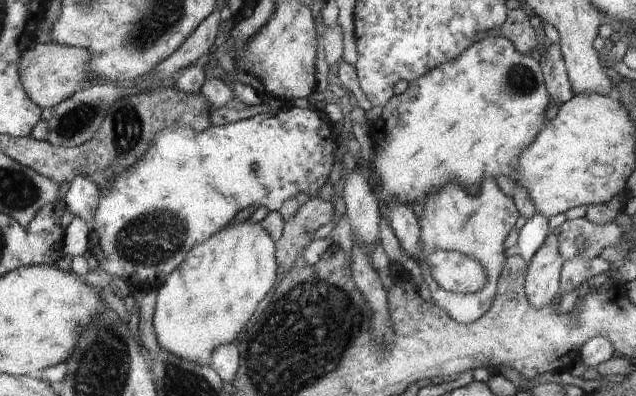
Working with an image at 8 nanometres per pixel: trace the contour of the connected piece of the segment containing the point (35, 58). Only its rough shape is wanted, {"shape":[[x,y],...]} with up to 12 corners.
{"shape":[[37,38],[21,85],[42,110],[86,88],[87,49]]}

